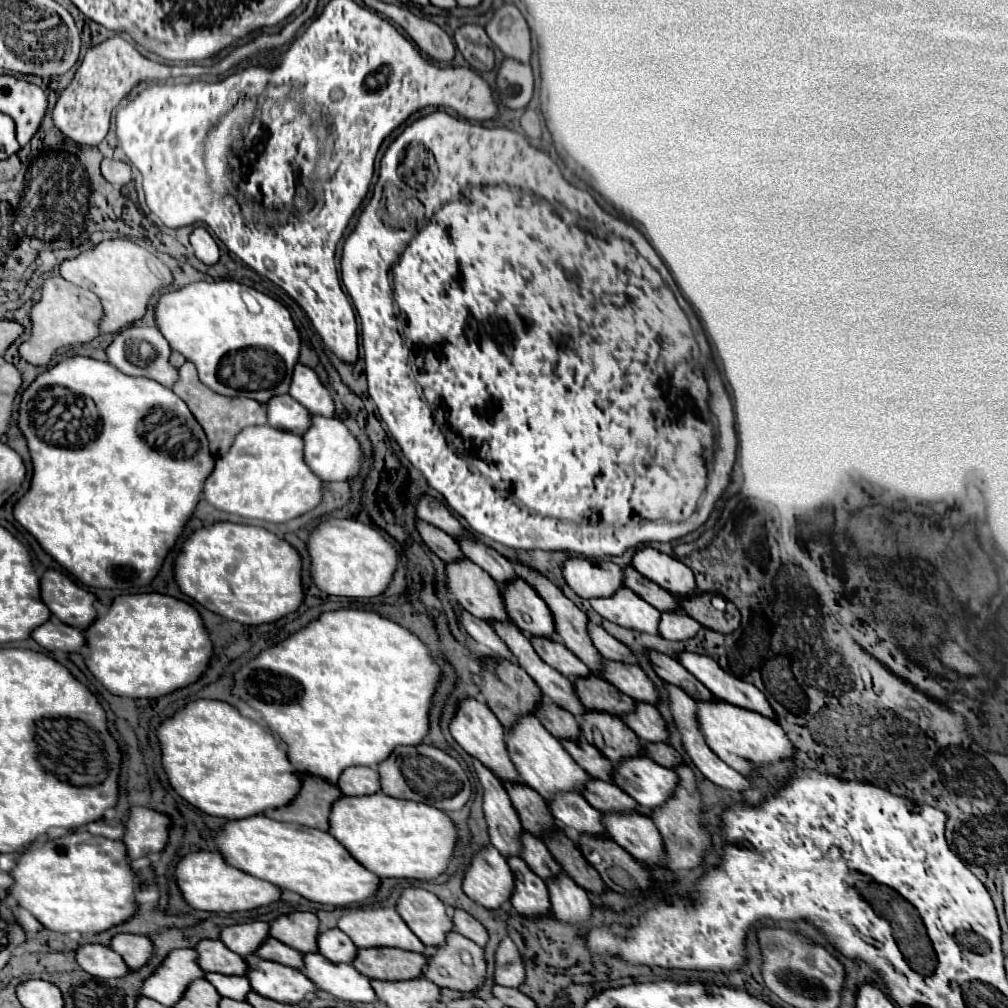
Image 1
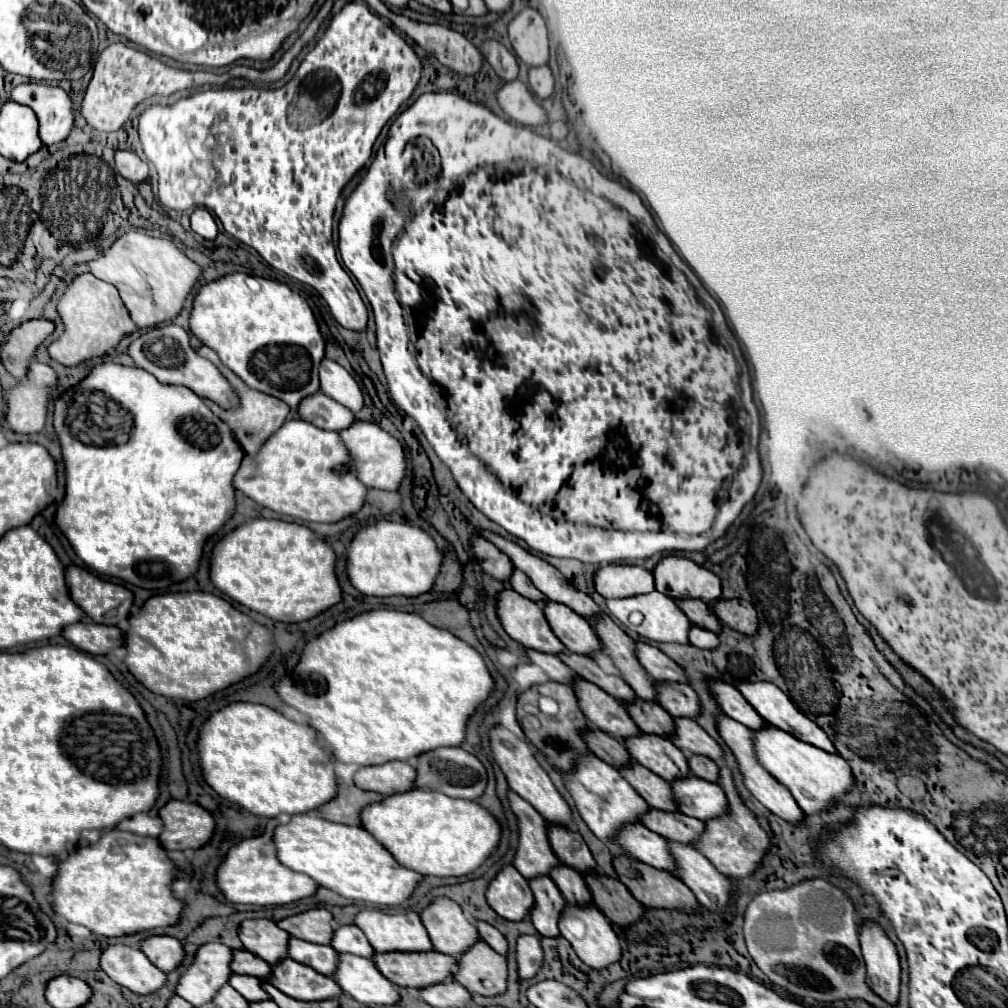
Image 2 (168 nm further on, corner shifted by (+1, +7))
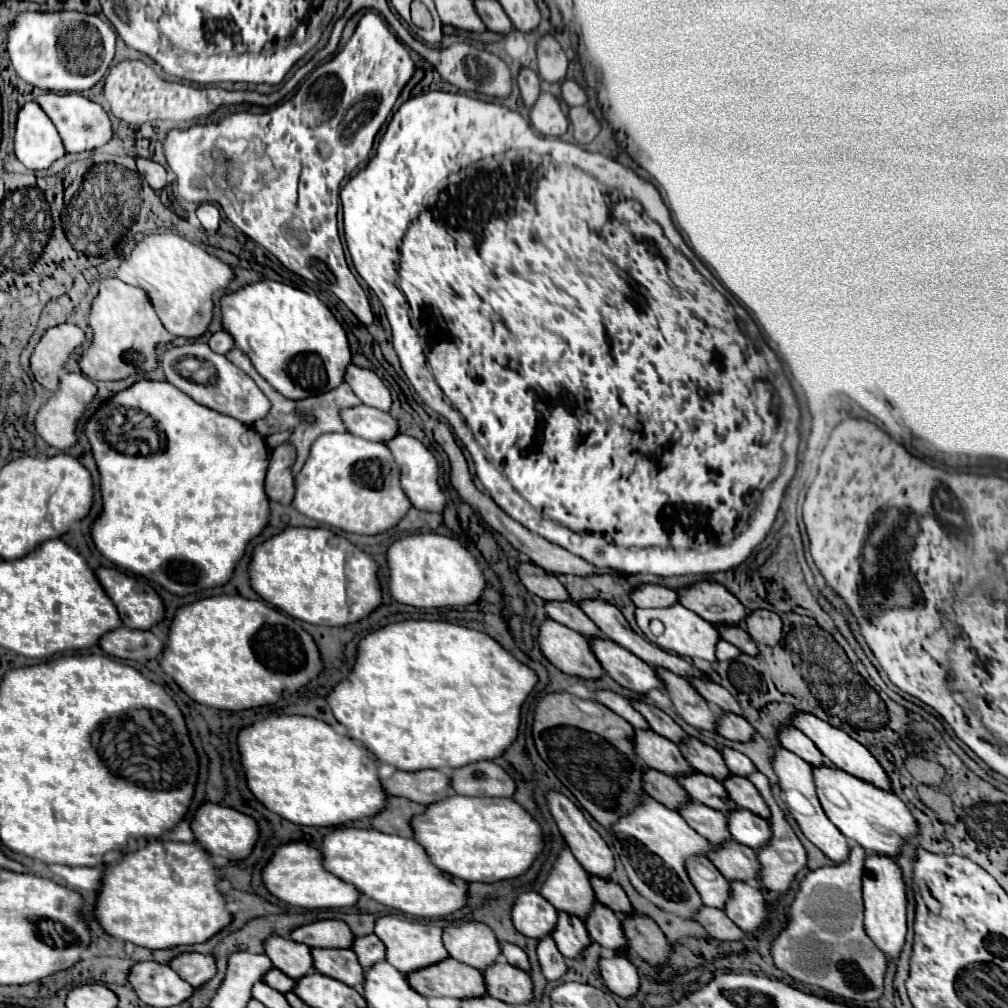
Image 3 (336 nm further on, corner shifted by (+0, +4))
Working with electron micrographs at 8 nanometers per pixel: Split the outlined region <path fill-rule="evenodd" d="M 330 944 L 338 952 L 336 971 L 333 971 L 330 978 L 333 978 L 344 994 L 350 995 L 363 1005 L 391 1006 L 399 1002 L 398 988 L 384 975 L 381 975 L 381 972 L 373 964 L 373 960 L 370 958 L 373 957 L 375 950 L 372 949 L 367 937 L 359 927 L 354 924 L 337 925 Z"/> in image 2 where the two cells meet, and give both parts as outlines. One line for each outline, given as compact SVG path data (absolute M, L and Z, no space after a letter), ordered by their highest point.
M354 924L337 925L330 944L338 954L349 953L371 958L375 953L363 931Z
M349 953L338 954L336 971L333 971L330 978L344 994L363 1005L391 1006L399 1002L398 988L381 975L370 958Z

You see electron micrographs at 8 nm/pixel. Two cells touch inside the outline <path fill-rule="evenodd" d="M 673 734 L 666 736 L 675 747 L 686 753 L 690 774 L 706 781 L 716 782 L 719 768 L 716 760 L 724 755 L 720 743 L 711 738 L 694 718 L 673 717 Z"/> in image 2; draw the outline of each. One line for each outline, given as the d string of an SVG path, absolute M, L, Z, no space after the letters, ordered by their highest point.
M673 717L673 734L666 736L675 747L684 751L686 755L699 754L710 757L713 761L720 759L724 751L720 743L711 738L694 720L694 718Z
M690 754L686 756L690 774L706 781L716 782L718 779L719 768L716 761L706 755Z

